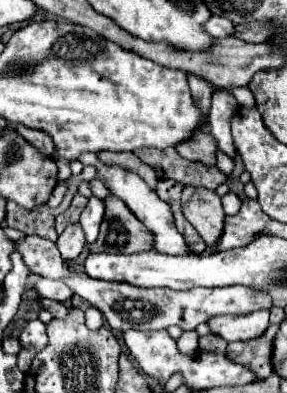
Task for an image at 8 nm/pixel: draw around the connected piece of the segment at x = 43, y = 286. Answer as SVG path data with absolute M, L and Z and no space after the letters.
M38 278L32 286L42 298L50 298L56 302L64 302L68 298L72 298L72 290L68 290L68 286L64 286L64 282L52 282L46 278Z

